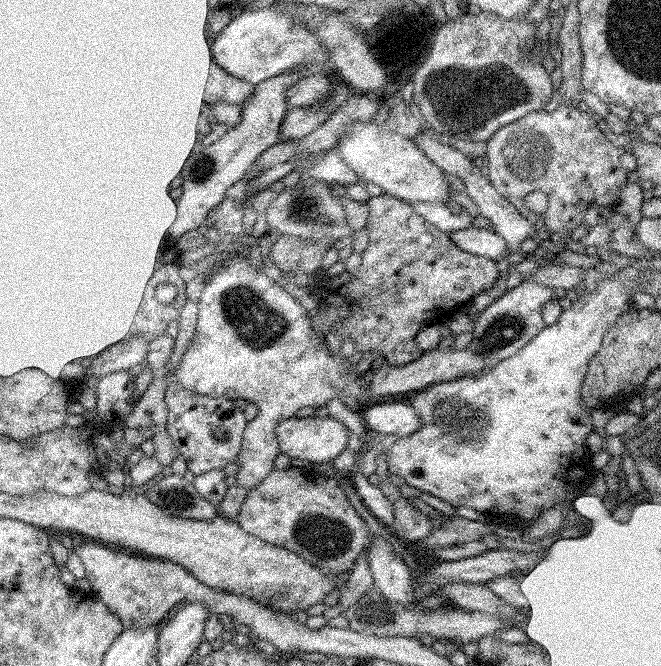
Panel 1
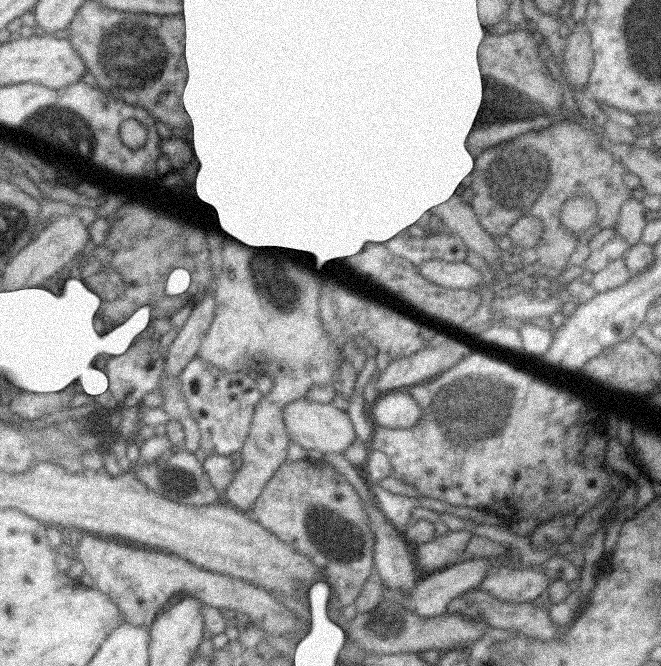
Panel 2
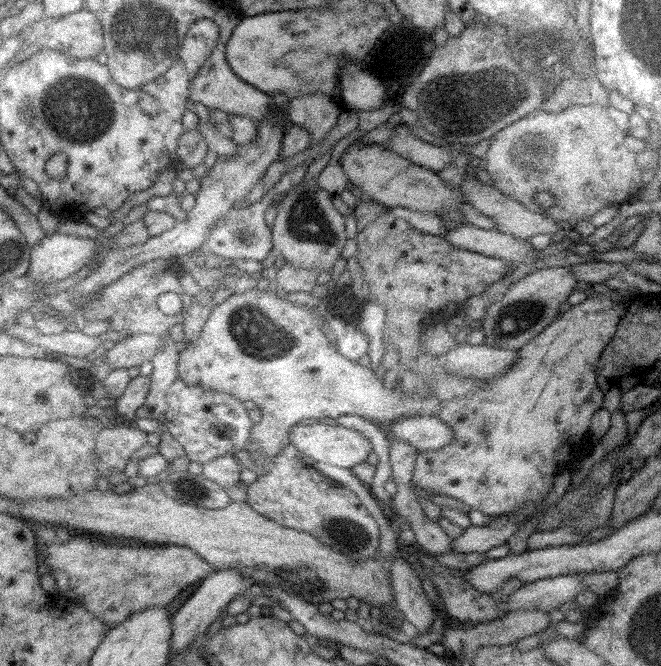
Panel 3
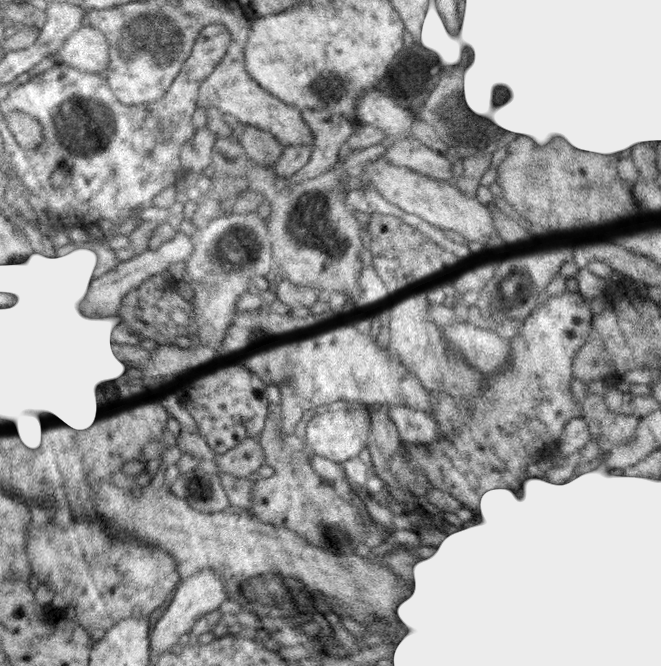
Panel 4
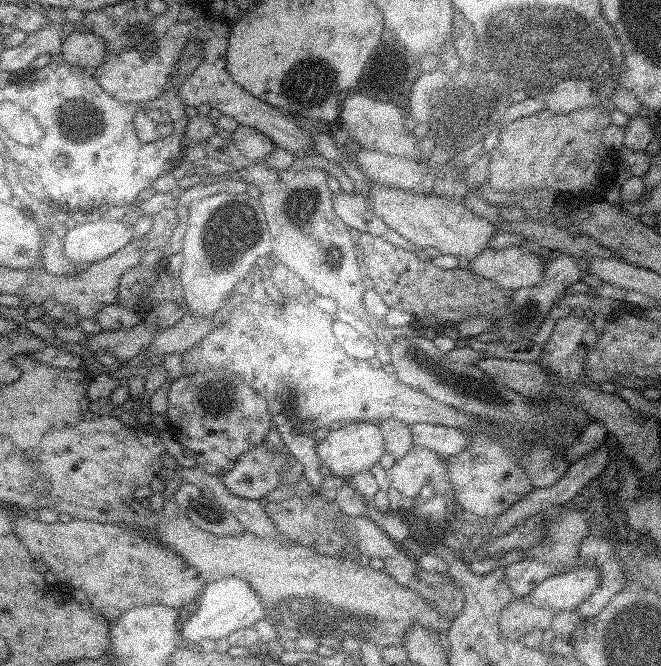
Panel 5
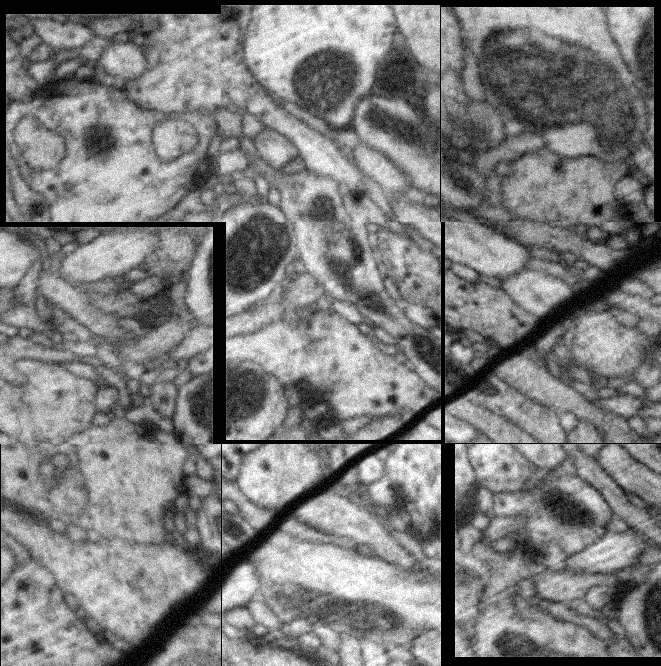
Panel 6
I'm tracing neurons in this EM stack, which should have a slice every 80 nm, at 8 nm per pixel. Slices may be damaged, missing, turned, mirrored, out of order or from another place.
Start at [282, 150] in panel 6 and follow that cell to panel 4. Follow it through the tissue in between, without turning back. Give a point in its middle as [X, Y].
[262, 147]

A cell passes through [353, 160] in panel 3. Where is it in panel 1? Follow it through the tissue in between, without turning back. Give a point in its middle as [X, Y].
[384, 158]

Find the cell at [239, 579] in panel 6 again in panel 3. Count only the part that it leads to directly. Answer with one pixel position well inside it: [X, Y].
[200, 610]

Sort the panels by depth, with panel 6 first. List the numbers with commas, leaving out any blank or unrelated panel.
6, 5, 4, 3, 1, 2

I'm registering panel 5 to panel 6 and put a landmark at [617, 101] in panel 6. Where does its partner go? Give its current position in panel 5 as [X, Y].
[605, 54]

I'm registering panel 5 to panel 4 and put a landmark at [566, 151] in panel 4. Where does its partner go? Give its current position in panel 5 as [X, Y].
[555, 127]

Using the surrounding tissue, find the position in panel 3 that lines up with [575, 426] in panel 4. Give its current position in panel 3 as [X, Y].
[598, 417]

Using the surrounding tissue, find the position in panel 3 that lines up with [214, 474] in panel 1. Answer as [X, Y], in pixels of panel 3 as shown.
[216, 464]

